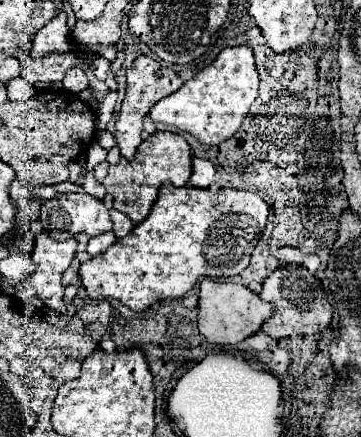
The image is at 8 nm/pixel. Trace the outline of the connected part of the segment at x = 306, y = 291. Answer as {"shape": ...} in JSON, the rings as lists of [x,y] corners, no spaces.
{"shape":[[[285,265],[285,267],[273,271],[265,279],[263,291],[261,291],[259,297],[263,301],[273,303],[273,307],[275,307],[275,313],[261,327],[261,331],[267,333],[273,339],[321,333],[331,323],[333,311],[331,311],[329,299],[325,297],[325,291],[321,287],[321,281],[317,277],[313,277],[301,265]]]}

